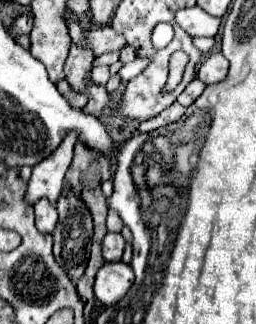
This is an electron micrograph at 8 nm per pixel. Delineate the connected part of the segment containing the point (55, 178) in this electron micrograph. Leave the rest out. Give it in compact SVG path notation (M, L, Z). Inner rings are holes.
M68 131L64 141L58 145L58 149L54 149L52 155L42 159L40 165L34 167L26 193L28 203L36 203L42 197L48 197L52 203L58 201L62 193L64 169L68 169L72 163L72 151L76 141L78 141L76 131Z

